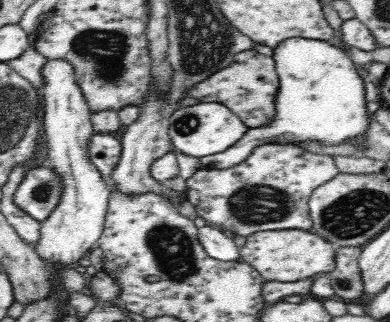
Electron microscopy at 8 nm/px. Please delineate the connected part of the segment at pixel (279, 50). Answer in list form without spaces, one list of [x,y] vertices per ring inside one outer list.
[[[285,39],[272,48],[280,86],[276,95],[277,117],[272,124],[250,128],[235,145],[215,155],[199,158],[203,168],[229,169],[245,161],[253,147],[261,143],[297,143],[318,139],[321,143],[341,143],[351,137],[361,137],[369,125],[365,108],[365,85],[354,61],[343,49],[329,40]]]

